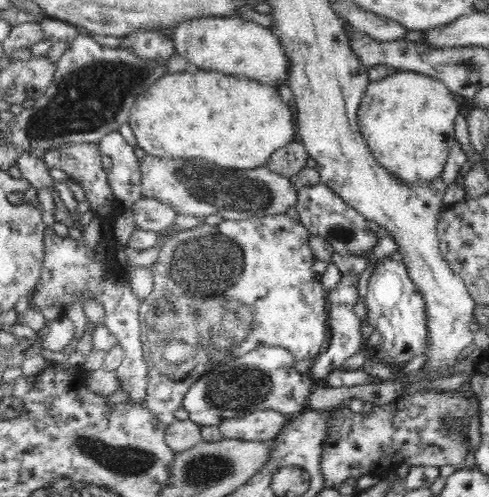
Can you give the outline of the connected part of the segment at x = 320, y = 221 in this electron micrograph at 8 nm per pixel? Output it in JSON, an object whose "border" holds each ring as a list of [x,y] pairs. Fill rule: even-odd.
{"border":[[[320,182],[312,186],[299,186],[297,202],[293,208],[301,223],[310,234],[320,236],[332,244],[333,252],[364,256],[374,252],[378,244],[377,232],[368,227],[368,220],[358,210],[350,207],[346,201],[337,196],[326,184]]]}

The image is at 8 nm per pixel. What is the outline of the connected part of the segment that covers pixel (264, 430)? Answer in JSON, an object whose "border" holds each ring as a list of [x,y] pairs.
{"border":[[[260,409],[243,417],[224,419],[219,431],[226,438],[265,441],[276,439],[289,417],[272,409]]]}

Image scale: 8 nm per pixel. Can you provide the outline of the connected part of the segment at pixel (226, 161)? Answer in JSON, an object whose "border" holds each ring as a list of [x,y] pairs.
{"border":[[[194,69],[185,73],[165,74],[146,94],[134,101],[129,125],[137,146],[148,156],[158,158],[202,159],[221,167],[252,169],[265,165],[268,158],[297,139],[294,118],[279,90],[246,77],[236,77],[215,71]]]}

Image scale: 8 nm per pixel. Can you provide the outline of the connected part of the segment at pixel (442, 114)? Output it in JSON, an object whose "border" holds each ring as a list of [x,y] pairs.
{"border":[[[398,71],[378,82],[370,82],[357,115],[358,127],[369,151],[378,164],[396,176],[404,185],[416,187],[442,174],[448,153],[455,140],[458,102],[440,80],[414,71]]]}

